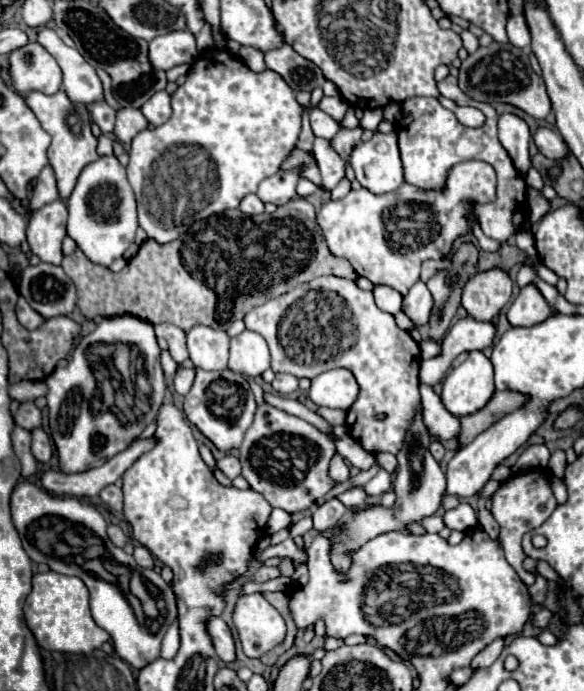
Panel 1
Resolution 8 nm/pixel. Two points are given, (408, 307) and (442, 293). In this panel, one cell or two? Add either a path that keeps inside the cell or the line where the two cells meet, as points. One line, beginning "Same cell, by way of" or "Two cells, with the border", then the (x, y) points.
Two cells, with the border (426, 282), (427, 287), (429, 288), (429, 291), (433, 294), (434, 299), (433, 310), (430, 314), (428, 325)

